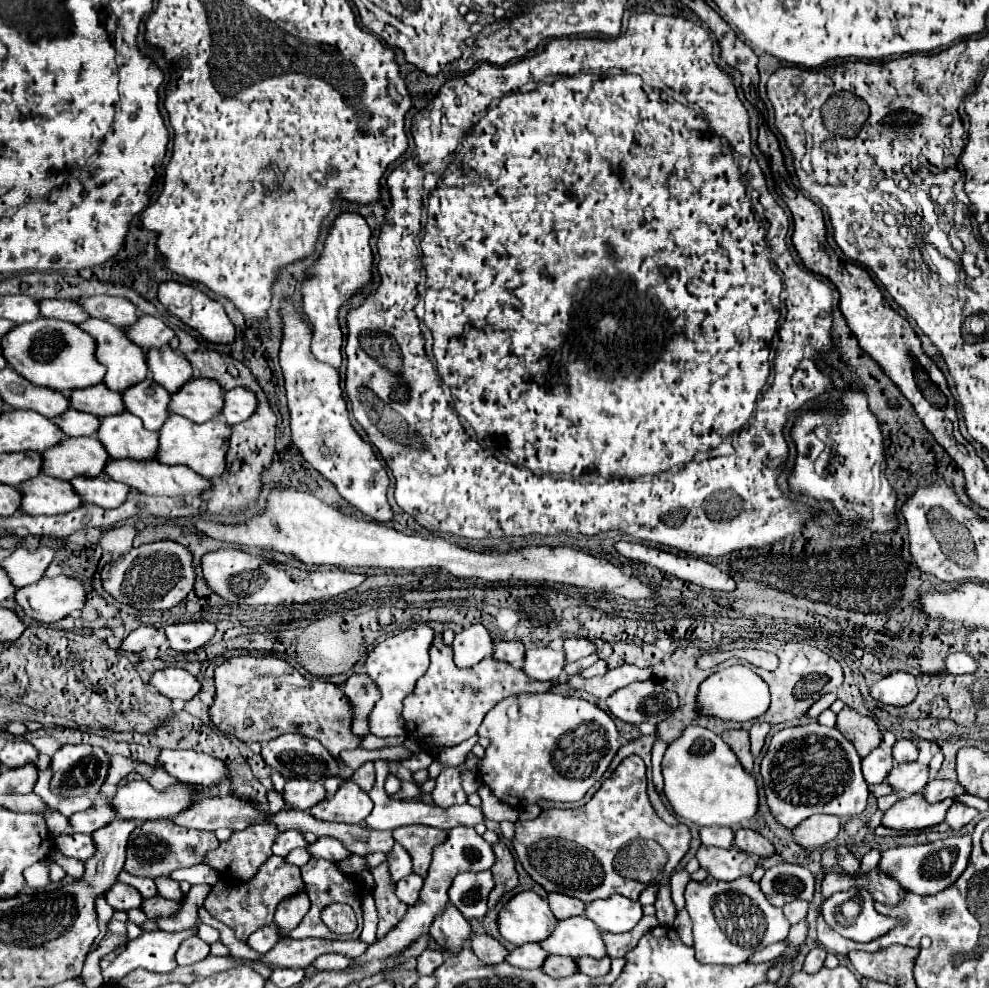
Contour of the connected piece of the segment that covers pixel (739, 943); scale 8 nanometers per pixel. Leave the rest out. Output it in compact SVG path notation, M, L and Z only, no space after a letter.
M707 876L701 882L689 882L685 888L685 908L693 923L695 956L703 964L741 964L759 948L787 938L789 920L781 908L767 902L757 882L741 876L733 882L719 882Z

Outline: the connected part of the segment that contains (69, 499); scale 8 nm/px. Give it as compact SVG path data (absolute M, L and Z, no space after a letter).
M39 474L19 486L21 506L19 510L27 516L53 516L65 514L79 508L81 498L73 492L65 480L55 480L47 474Z

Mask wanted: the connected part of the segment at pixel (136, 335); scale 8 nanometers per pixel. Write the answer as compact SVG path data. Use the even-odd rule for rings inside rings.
M139 316L135 324L123 328L123 330L125 330L127 338L133 340L143 350L165 348L165 346L169 346L169 340L175 336L173 330L155 316Z

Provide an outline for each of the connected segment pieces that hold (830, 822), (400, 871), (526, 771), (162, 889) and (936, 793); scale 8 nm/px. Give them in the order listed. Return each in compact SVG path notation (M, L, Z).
M819 814L819 816L811 816L811 820L805 820L803 824L799 824L793 830L793 838L797 844L815 850L827 842L831 842L841 830L841 820L839 816L827 816L827 814Z
M395 844L393 850L387 854L387 862L389 862L389 872L391 872L393 884L397 884L401 878L411 874L411 856L403 850L403 846Z
M553 692L517 694L493 706L479 726L479 736L491 740L481 762L483 782L509 806L539 800L577 802L601 780L621 748L613 718L599 706Z
M155 878L155 886L157 886L157 892L165 898L171 898L175 902L181 902L183 894L179 890L179 884L173 882L171 878Z
M931 780L931 784L927 784L927 788L923 790L923 794L927 796L927 800L937 802L943 798L953 798L959 794L965 794L965 790L961 788L959 782L951 782L951 780Z

